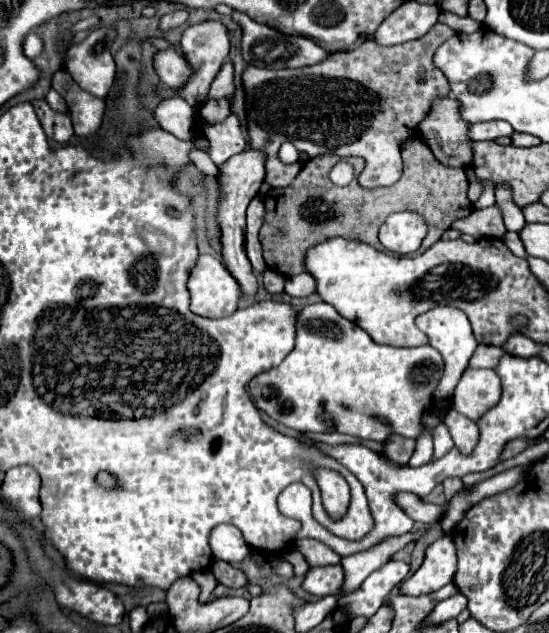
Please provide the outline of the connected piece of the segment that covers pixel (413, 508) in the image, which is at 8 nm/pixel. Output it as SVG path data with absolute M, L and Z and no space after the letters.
M400 493L396 495L396 503L400 503L400 507L404 507L406 515L412 517L414 521L420 521L420 523L426 523L426 525L432 525L432 523L438 523L442 513L444 513L444 505L432 505L432 503L426 503L422 501L420 497L412 495L412 493Z

